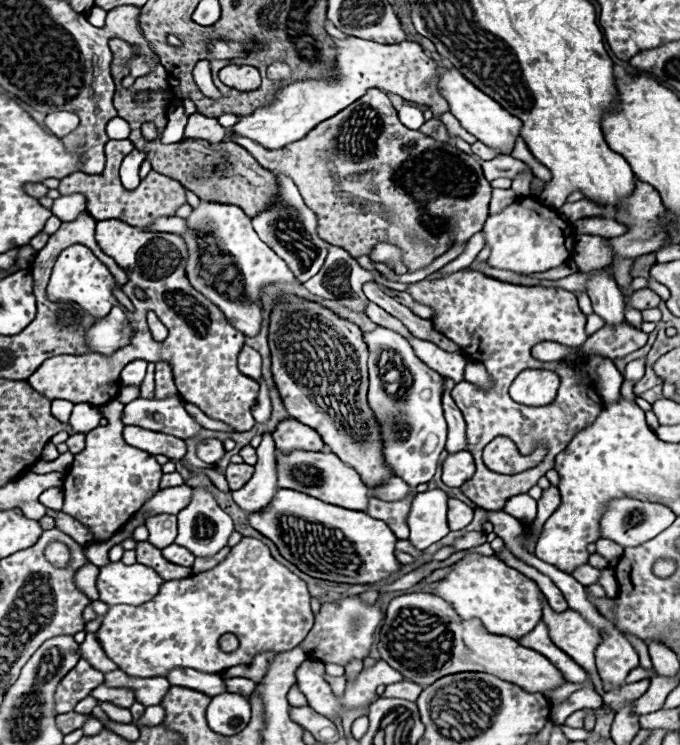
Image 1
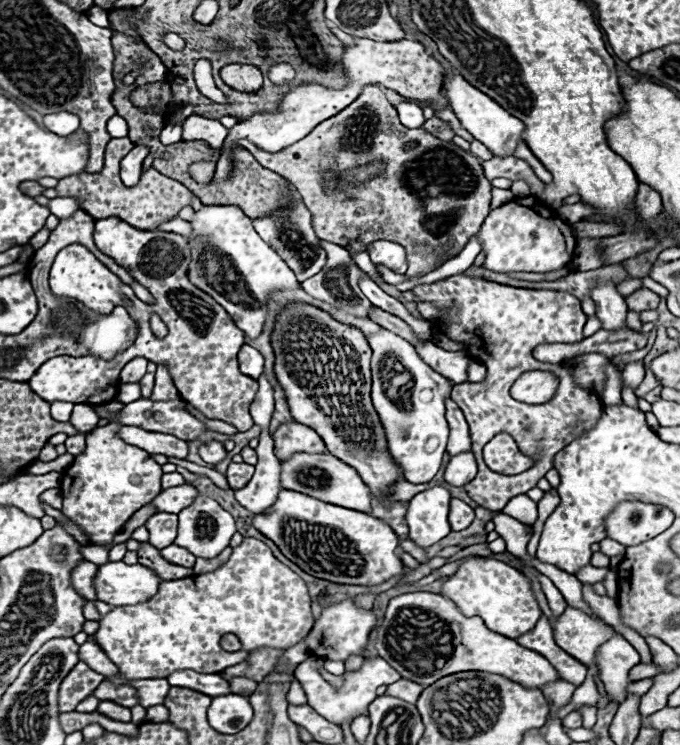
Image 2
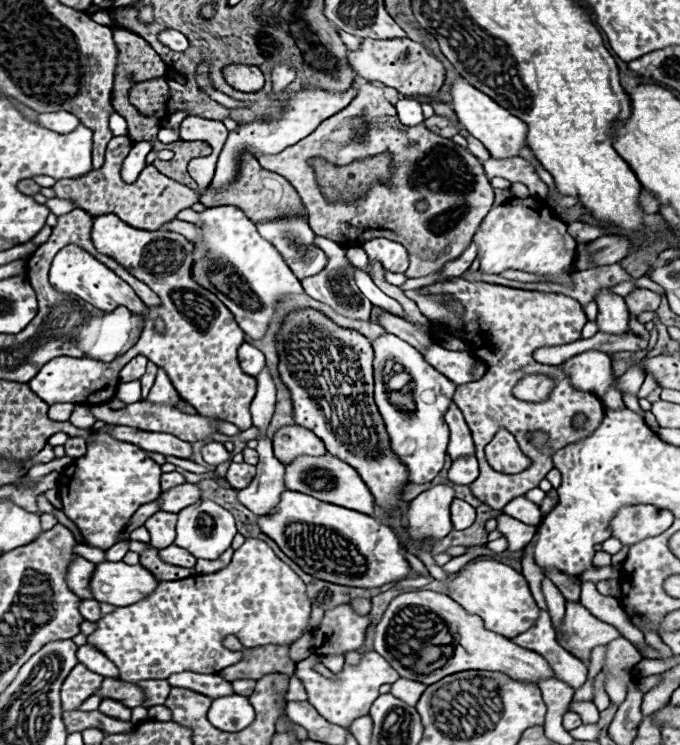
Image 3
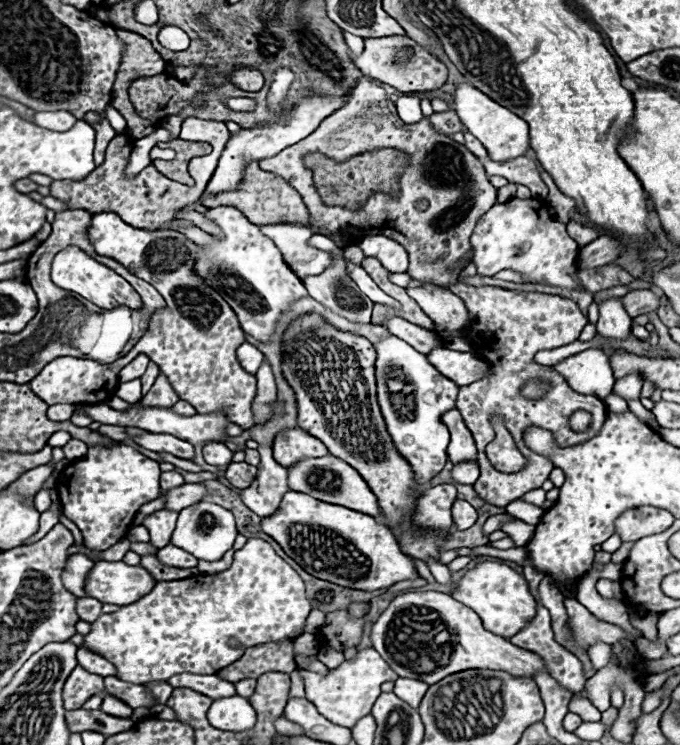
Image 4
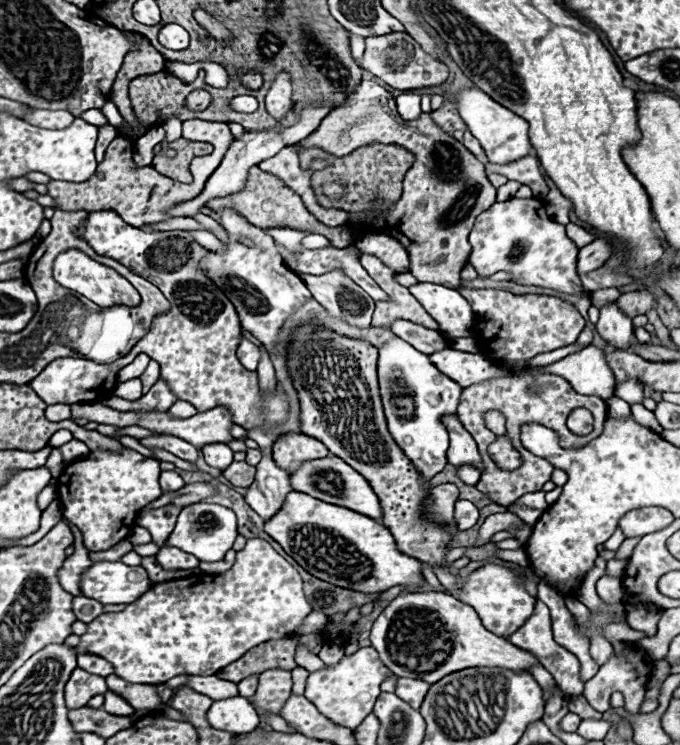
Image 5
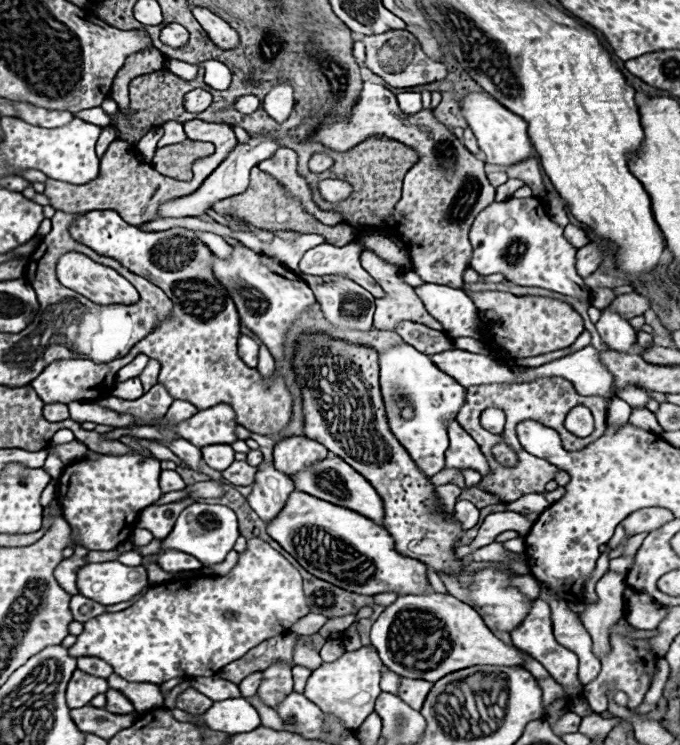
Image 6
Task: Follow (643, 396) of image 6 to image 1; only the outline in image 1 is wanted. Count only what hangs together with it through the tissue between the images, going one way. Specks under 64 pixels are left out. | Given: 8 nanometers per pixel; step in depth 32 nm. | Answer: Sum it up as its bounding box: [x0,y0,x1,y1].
[624,358,644,384]

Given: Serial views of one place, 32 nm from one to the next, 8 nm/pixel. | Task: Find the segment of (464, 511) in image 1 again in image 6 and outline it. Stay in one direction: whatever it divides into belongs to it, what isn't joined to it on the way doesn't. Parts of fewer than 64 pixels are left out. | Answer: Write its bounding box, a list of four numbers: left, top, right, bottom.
[454,500,478,530]

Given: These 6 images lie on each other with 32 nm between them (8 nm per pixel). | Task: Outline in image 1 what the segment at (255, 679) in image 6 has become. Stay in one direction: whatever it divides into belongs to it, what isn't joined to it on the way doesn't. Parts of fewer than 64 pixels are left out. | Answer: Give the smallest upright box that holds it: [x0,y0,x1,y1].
[226,678,256,696]

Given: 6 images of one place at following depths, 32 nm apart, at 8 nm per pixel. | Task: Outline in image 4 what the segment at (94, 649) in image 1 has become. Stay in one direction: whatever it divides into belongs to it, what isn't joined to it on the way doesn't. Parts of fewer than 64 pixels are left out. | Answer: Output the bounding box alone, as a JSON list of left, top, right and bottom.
[78,648,116,678]

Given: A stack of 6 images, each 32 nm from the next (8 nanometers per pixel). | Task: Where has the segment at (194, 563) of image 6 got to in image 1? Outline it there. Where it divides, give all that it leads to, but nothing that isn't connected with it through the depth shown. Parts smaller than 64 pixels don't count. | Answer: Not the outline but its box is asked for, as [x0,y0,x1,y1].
[162,544,194,568]

